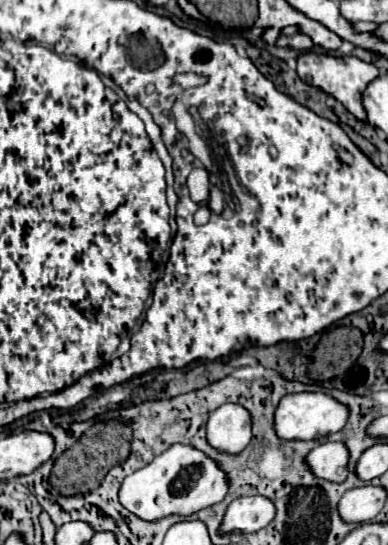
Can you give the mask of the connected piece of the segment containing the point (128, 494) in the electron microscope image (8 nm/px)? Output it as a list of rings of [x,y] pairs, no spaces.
[[[175,443],[161,455],[157,455],[147,467],[131,473],[123,479],[119,489],[119,501],[131,513],[141,519],[153,521],[165,515],[191,515],[207,505],[223,501],[229,493],[227,473],[207,453],[193,445]]]

